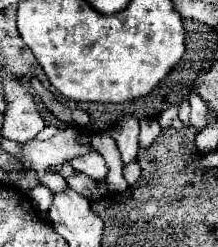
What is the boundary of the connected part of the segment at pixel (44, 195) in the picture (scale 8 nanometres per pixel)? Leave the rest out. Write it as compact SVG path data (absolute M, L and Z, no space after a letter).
M36 185L30 189L30 199L40 211L48 211L48 207L52 205L52 191L44 185Z

